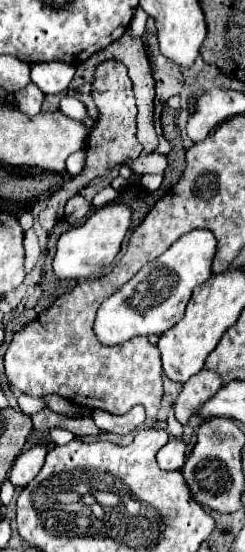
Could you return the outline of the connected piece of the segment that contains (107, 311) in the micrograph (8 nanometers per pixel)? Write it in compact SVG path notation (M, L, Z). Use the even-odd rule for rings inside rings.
M195 229L181 235L163 255L149 261L131 281L117 289L97 311L95 333L101 343L117 345L135 335L161 335L183 319L185 305L197 285L207 281L217 241L209 229Z

